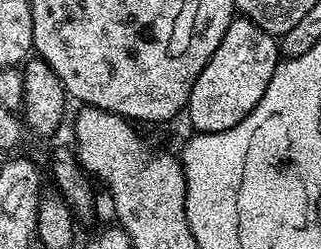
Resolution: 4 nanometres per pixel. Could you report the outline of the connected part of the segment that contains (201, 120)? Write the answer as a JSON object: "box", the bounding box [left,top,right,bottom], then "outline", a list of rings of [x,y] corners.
{"box":[187,16,279,134],"outline":[[[244,16],[234,17],[227,28],[223,40],[219,40],[219,48],[207,60],[203,72],[195,80],[191,88],[187,115],[192,128],[198,134],[218,134],[224,130],[235,128],[263,100],[263,92],[267,92],[267,84],[271,84],[273,73],[279,65],[279,42],[274,35],[263,32],[251,19]]]}

